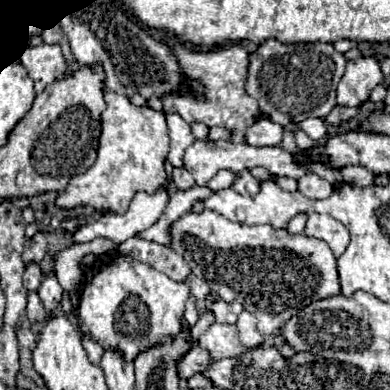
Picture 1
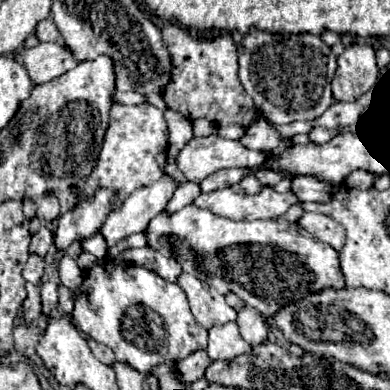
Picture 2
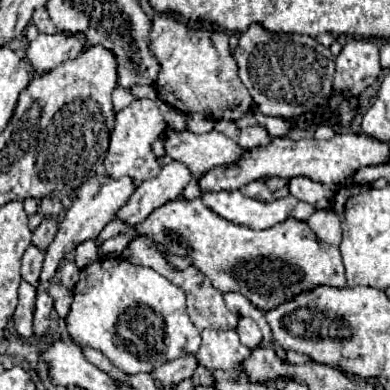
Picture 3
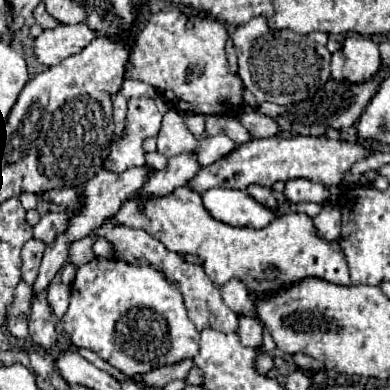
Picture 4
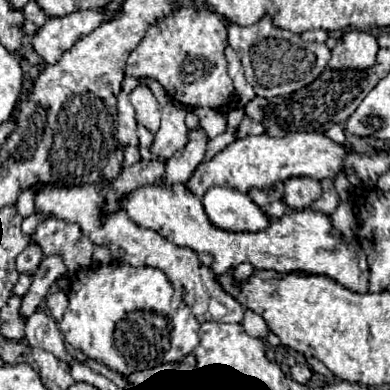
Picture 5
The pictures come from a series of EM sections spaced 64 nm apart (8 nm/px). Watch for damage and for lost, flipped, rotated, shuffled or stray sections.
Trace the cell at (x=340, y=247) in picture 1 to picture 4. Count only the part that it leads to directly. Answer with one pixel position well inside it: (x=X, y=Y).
(x=329, y=223)

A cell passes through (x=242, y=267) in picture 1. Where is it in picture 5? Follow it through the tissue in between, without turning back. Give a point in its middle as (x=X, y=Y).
(x=305, y=244)

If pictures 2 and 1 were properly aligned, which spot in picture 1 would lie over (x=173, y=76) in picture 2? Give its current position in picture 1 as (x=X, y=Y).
(x=167, y=76)

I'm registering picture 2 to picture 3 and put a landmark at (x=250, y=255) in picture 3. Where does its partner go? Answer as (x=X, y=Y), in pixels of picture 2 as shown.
(x=238, y=246)

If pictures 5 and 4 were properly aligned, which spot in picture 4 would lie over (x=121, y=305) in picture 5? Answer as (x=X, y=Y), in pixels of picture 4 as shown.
(x=120, y=303)

